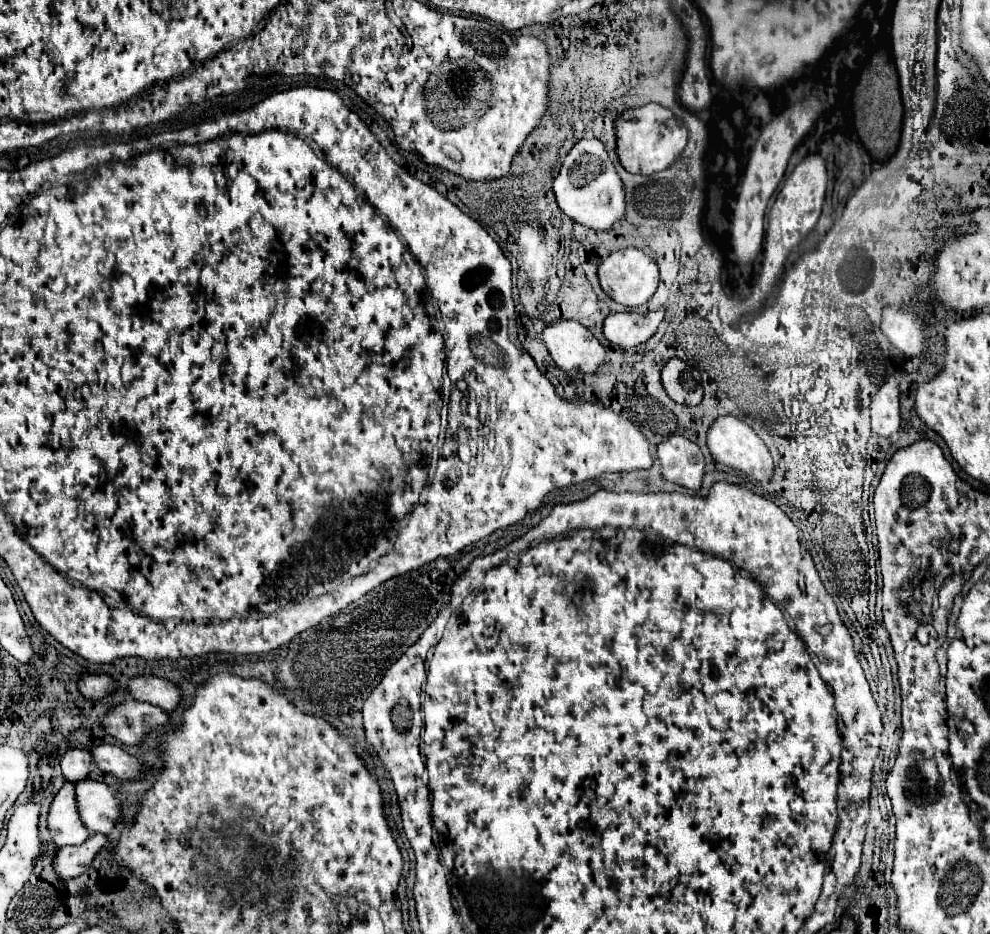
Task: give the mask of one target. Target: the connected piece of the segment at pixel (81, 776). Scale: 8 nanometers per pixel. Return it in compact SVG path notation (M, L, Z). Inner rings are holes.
M70 749L70 751L66 751L66 755L60 761L64 777L74 783L88 779L90 765L92 765L92 755L84 749Z

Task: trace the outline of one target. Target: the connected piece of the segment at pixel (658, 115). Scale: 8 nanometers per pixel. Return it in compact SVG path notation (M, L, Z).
M648 103L620 115L616 121L616 137L620 163L628 173L636 175L654 175L672 167L688 145L688 129L676 119L676 115L668 107L656 103Z

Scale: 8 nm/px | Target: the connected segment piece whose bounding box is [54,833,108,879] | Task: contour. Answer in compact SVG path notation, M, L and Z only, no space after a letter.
M94 833L86 839L86 843L78 845L78 847L60 847L56 851L56 859L54 859L54 869L56 869L58 877L70 879L70 877L84 873L90 867L90 863L94 861L94 857L106 845L108 845L108 837Z

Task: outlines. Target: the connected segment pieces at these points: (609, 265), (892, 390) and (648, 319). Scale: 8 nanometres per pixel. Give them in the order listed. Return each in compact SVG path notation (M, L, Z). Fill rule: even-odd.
M628 247L622 251L614 251L610 253L602 265L598 267L598 277L600 277L600 285L604 289L604 293L614 299L616 303L622 303L626 307L636 307L646 303L656 287L658 287L658 267L656 261L652 257L648 257L644 251Z
M890 377L874 395L870 405L872 431L878 437L890 437L900 429L900 389L894 377Z
M664 307L644 313L644 315L632 313L632 311L612 313L604 321L604 337L612 345L630 349L648 341L656 333L662 319L664 319Z

